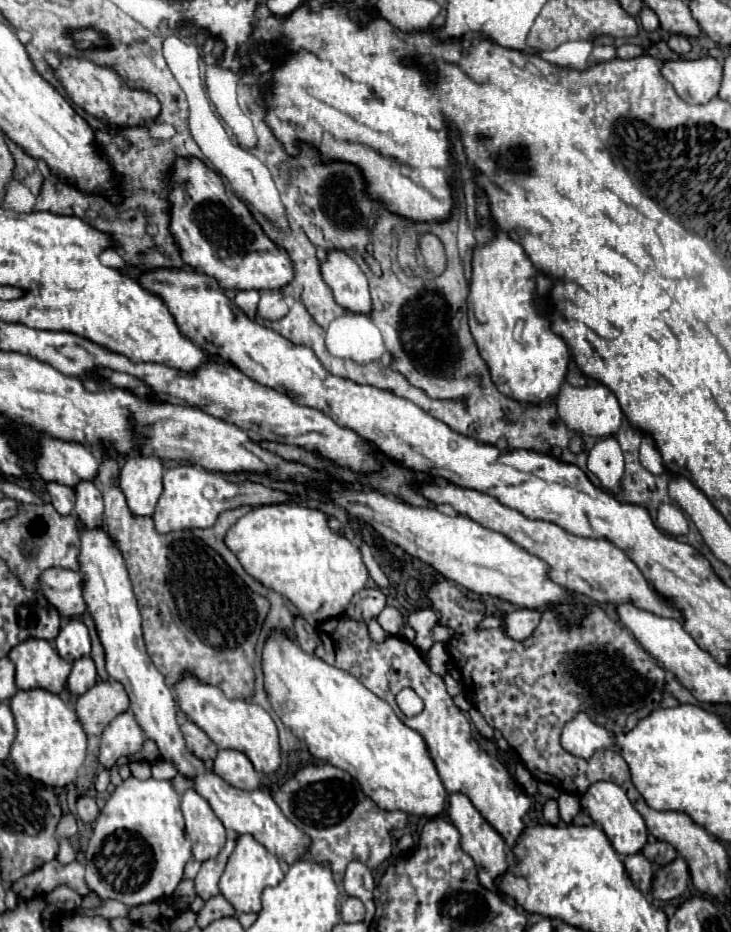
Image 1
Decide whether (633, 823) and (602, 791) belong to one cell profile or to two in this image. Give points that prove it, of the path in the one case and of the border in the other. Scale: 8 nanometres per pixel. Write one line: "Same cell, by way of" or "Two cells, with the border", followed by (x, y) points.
Same cell, by way of (625, 801)

